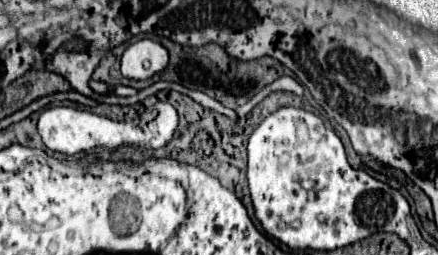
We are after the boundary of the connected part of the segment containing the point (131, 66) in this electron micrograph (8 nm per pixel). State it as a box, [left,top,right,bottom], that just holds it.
[120,39,168,79]

